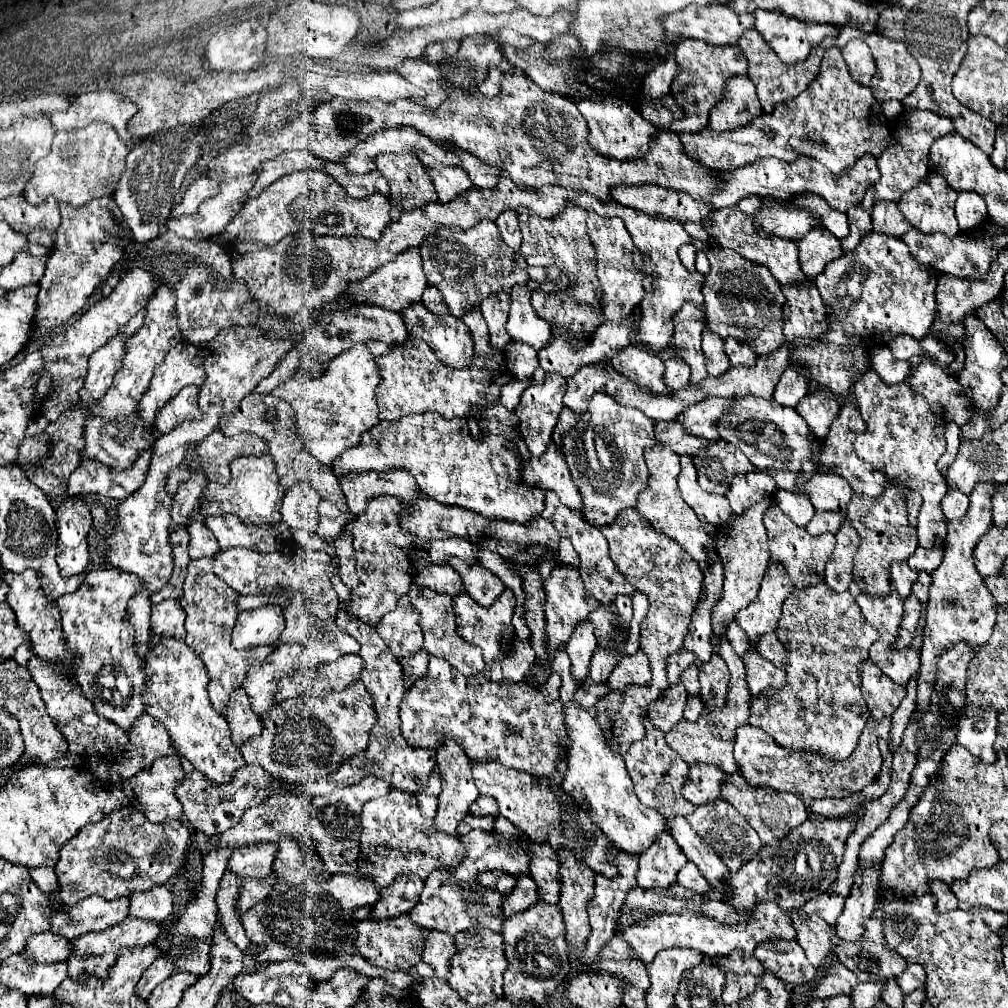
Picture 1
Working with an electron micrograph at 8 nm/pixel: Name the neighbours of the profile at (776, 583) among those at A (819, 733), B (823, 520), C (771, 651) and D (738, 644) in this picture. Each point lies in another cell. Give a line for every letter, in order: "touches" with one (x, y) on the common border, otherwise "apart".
A: touches (781, 608)
B: apart
C: touches (759, 636)
D: touches (744, 631)

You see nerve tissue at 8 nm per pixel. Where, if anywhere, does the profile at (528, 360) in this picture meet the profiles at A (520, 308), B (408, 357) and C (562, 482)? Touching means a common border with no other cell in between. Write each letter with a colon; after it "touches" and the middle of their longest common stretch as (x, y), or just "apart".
A: touches (525, 343)
B: touches (506, 366)
C: apart

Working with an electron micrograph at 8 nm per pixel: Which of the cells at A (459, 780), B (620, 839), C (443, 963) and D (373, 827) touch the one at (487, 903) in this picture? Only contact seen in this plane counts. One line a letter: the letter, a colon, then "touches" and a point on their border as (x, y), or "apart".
A: apart
B: apart
C: touches (442, 931)
D: touches (435, 870)

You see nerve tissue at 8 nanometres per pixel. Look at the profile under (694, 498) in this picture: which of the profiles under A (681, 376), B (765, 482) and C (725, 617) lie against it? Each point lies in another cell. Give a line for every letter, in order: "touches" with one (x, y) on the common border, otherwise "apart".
A: apart
B: touches (729, 504)
C: touches (726, 520)

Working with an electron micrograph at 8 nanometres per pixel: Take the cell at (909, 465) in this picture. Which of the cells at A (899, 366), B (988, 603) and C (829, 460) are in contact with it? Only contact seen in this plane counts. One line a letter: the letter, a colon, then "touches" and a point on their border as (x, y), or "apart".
A: touches (884, 382)
B: touches (946, 531)
C: touches (856, 441)

